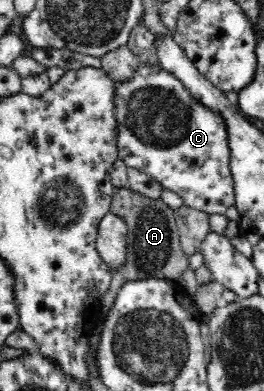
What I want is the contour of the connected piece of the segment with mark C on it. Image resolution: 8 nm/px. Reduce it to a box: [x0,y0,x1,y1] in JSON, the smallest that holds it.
[115,65,235,215]

